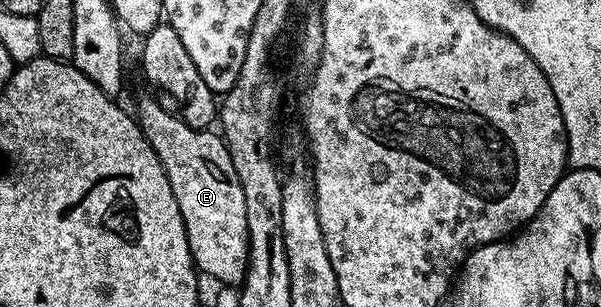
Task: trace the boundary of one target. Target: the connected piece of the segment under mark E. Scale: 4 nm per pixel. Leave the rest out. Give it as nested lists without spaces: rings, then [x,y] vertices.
[[[142,99],[136,110],[138,126],[152,145],[168,181],[172,185],[172,197],[180,205],[184,229],[188,237],[194,266],[203,276],[211,275],[218,285],[238,285],[246,278],[248,257],[248,216],[244,210],[244,189],[240,189],[240,177],[232,165],[230,151],[221,134],[201,127],[189,127],[173,110],[165,111],[154,99]]]

